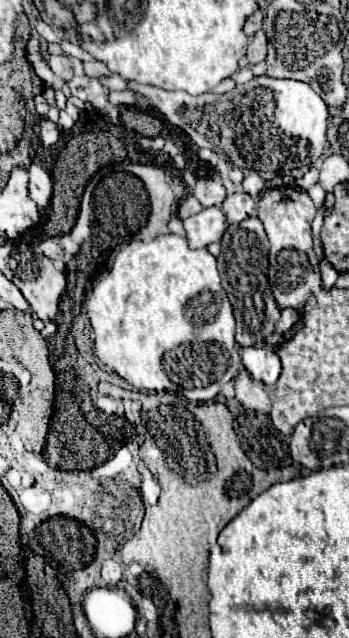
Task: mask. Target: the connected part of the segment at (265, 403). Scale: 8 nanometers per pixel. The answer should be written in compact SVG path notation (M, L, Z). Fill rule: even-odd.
M247 370L241 371L234 381L235 397L245 409L265 415L271 411L271 399L262 381L253 379Z

